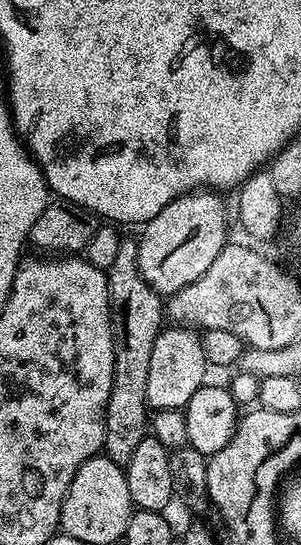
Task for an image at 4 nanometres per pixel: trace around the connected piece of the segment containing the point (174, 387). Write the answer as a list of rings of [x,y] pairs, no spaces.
[[[165,327],[160,330],[158,339],[154,339],[150,371],[146,378],[149,410],[183,409],[190,403],[194,391],[198,391],[205,384],[204,372],[209,372],[210,366],[200,338],[201,334],[192,327]]]

